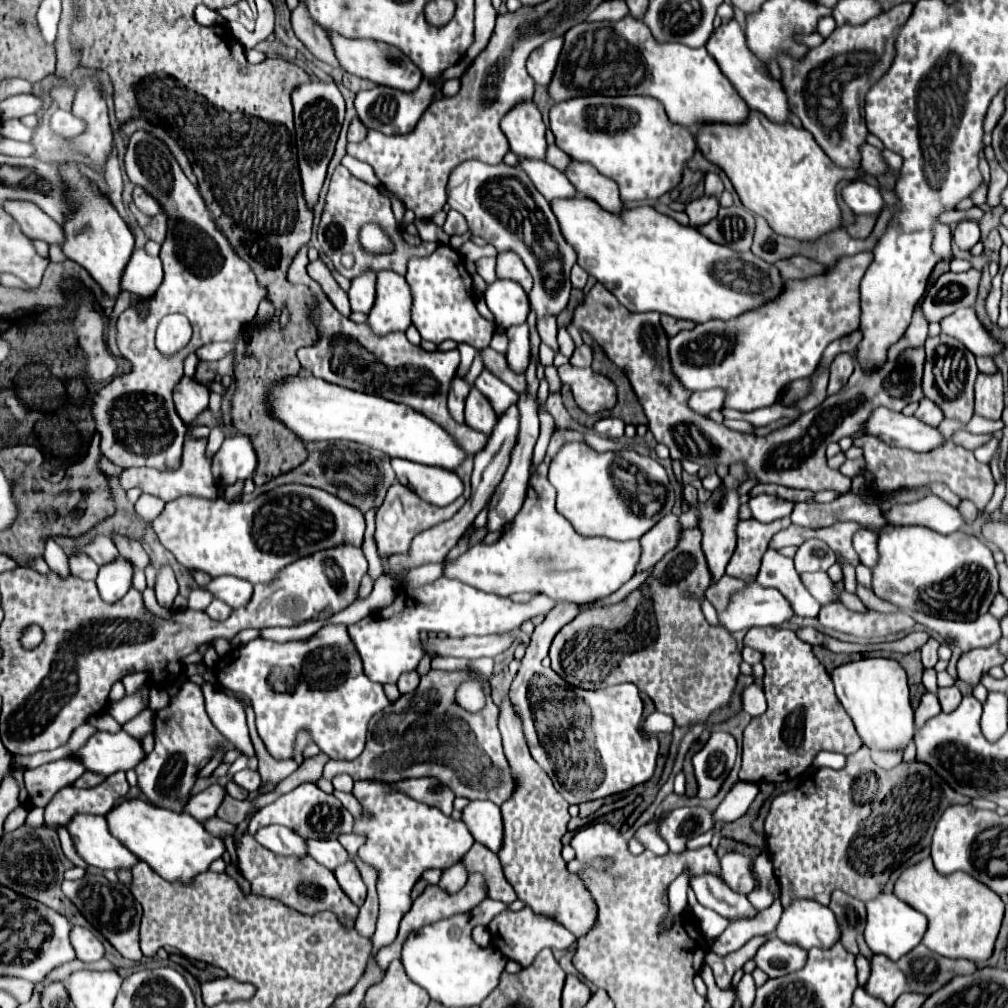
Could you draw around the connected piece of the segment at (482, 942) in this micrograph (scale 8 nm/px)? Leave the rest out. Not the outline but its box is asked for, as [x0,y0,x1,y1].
[472,926,490,946]

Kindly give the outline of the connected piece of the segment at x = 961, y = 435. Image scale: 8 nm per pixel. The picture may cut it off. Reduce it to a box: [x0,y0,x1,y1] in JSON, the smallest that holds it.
[952,432,990,450]

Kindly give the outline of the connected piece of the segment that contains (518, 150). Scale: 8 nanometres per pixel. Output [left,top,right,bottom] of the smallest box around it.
[500,102,546,160]

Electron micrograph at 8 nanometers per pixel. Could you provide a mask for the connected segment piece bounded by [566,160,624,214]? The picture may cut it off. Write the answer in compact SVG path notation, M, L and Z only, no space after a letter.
M574 160L570 164L570 170L566 170L566 176L576 186L578 194L598 202L604 210L608 210L612 214L624 212L618 184L614 180L602 176L598 170L594 170L594 166Z

